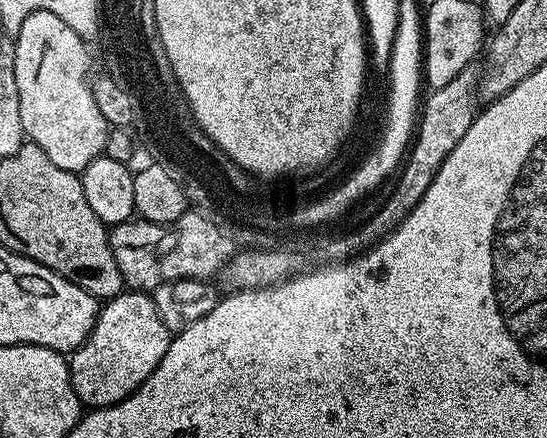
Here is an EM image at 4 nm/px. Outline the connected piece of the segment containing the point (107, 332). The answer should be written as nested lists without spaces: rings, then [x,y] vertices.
[[[122,290],[118,296],[106,299],[91,334],[68,357],[71,386],[82,405],[96,410],[130,396],[159,366],[170,339],[171,333],[163,326],[148,291]]]

